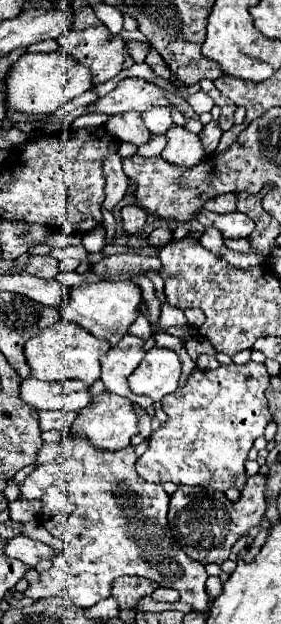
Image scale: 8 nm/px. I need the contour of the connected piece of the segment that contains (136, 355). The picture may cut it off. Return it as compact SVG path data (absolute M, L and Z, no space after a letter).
M126 334L116 346L108 350L108 354L104 354L104 358L100 358L100 364L102 364L102 382L108 392L120 394L147 409L153 405L153 401L148 397L135 395L128 388L128 376L142 362L144 354L146 354L144 340Z

